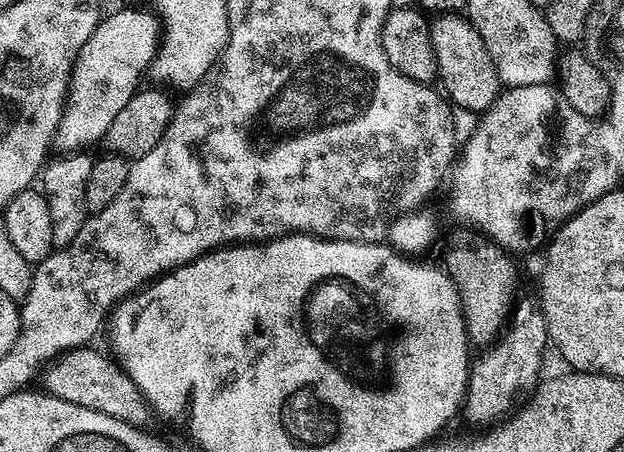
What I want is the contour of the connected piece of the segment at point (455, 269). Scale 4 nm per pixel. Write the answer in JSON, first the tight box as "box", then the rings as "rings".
{"box":[443,242,517,346],"rings":[[[491,242],[480,243],[474,248],[451,249],[443,268],[457,286],[461,312],[465,315],[465,333],[474,345],[489,346],[494,343],[493,335],[506,327],[505,319],[510,319],[509,307],[517,296],[517,268],[510,253]]]}

